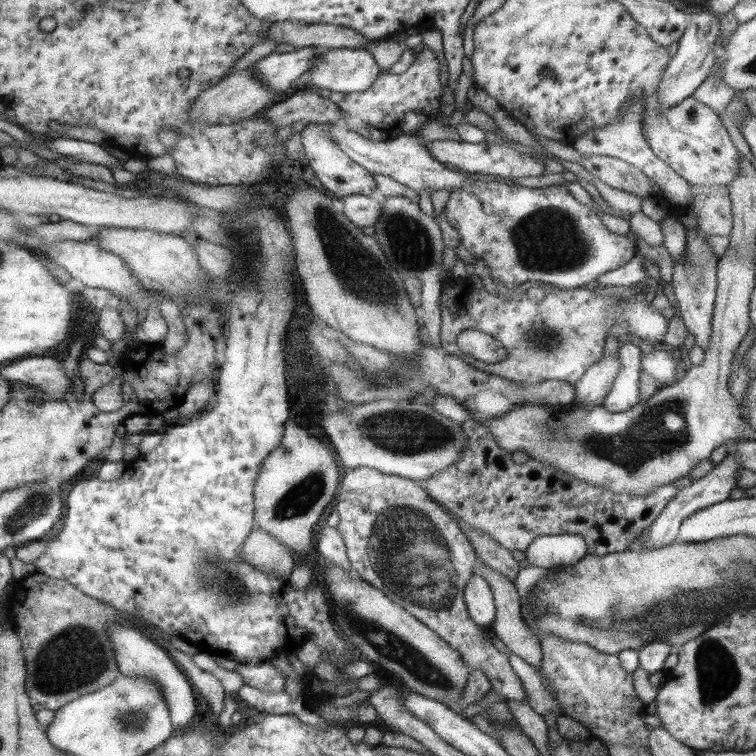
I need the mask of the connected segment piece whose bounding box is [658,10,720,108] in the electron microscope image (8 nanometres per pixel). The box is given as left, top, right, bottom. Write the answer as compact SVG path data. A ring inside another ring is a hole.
M708 10L694 12L688 16L687 24L684 34L680 37L676 55L671 58L668 67L664 70L664 76L661 77L660 84L658 84L658 102L664 108L676 106L684 98L694 94L696 88L706 80L706 76L711 72L720 51L717 45L720 36L720 22L716 14L708 12Z

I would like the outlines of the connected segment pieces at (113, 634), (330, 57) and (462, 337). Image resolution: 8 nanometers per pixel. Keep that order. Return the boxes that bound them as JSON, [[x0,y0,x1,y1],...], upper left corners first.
[[110,624,196,730],[308,49,382,94],[457,330,506,363]]

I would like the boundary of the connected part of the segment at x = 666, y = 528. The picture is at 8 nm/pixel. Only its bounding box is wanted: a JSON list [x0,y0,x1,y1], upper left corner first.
[648,455,743,549]

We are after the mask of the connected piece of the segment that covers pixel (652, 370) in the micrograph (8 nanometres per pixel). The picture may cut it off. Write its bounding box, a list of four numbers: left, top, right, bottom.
[641,349,678,387]

